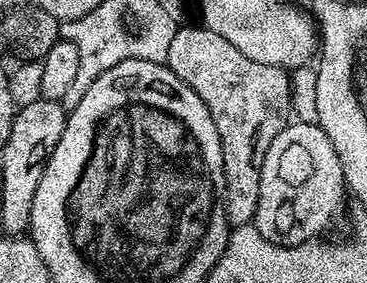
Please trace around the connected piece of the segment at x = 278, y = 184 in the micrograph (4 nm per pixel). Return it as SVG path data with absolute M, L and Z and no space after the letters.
M286 124L279 134L275 134L275 142L267 149L267 158L263 158L263 170L259 178L259 204L255 210L253 224L267 242L275 242L279 246L299 246L309 240L318 239L333 224L333 219L341 212L347 200L345 175L339 162L339 154L335 154L335 146L331 146L331 138L321 130L320 124Z

